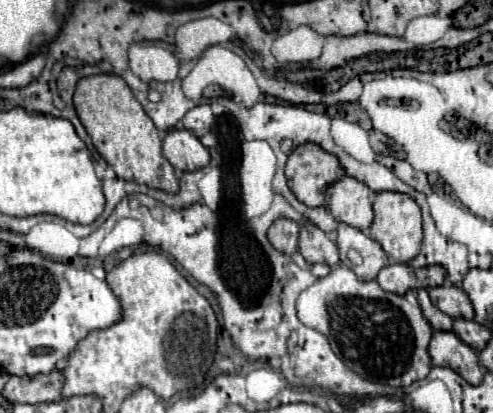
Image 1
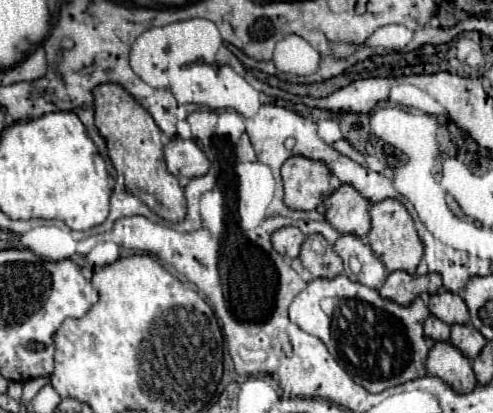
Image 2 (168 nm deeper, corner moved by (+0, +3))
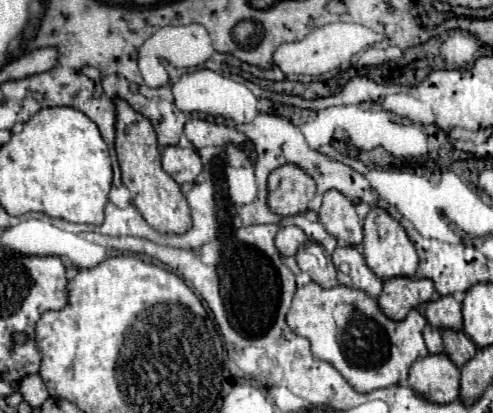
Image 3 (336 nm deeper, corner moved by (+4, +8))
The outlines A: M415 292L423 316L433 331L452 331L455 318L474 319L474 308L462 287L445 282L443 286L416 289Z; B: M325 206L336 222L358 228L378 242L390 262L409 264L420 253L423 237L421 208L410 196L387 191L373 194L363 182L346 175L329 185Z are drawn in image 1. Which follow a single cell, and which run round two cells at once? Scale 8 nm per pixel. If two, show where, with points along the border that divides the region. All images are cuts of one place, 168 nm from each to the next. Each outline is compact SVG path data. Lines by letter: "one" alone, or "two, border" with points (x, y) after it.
A: two, border (427, 289), (429, 299), (441, 311), (453, 318)
B: two, border (374, 194), (372, 197), (372, 221), (366, 230), (367, 232)

